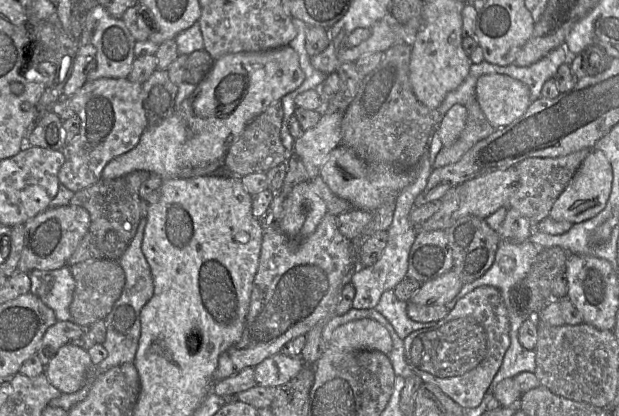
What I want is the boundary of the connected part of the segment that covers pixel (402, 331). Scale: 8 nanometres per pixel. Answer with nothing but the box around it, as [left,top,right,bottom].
[375,290,435,339]

